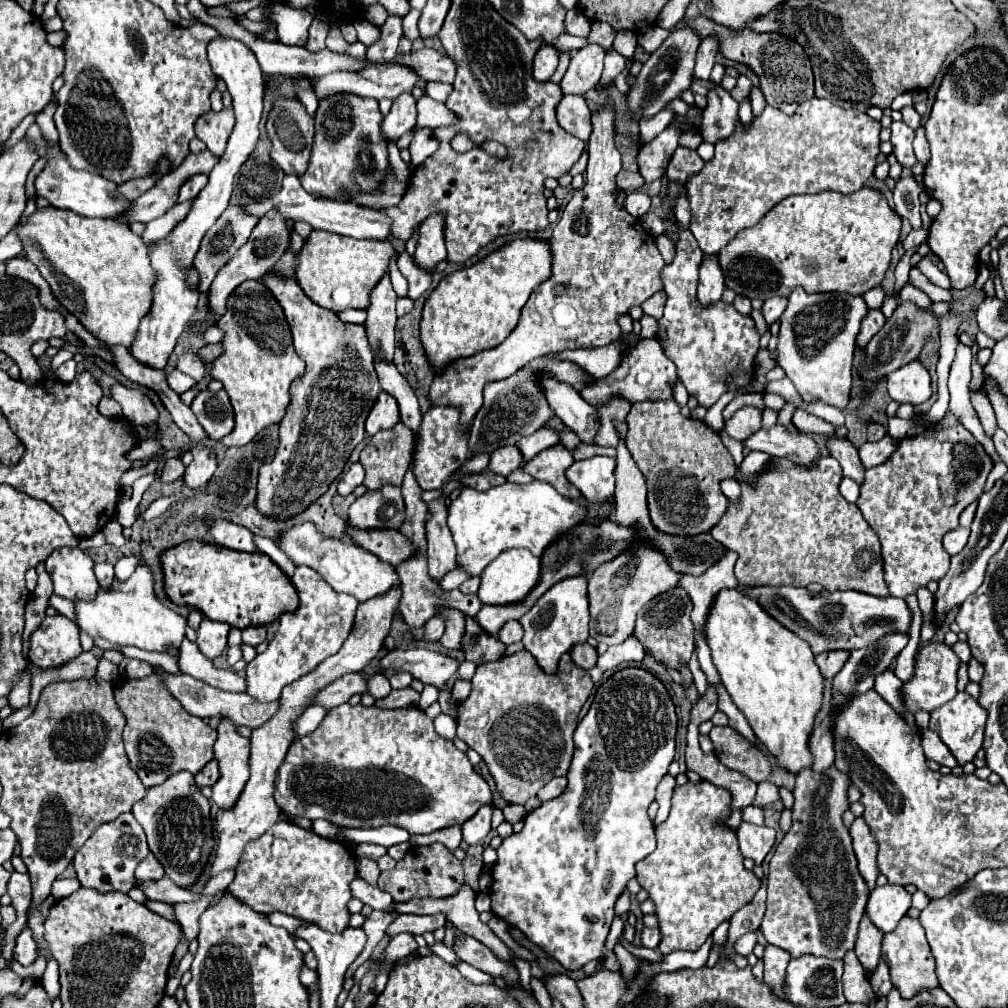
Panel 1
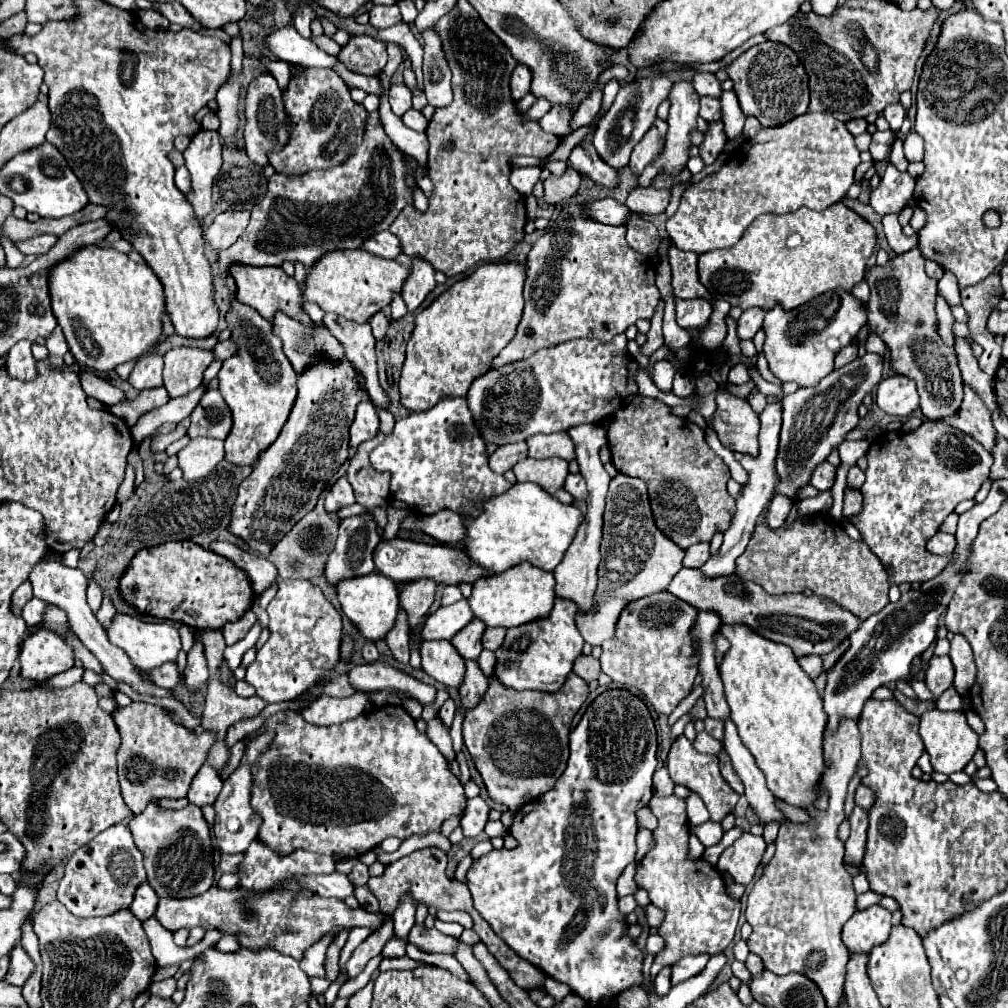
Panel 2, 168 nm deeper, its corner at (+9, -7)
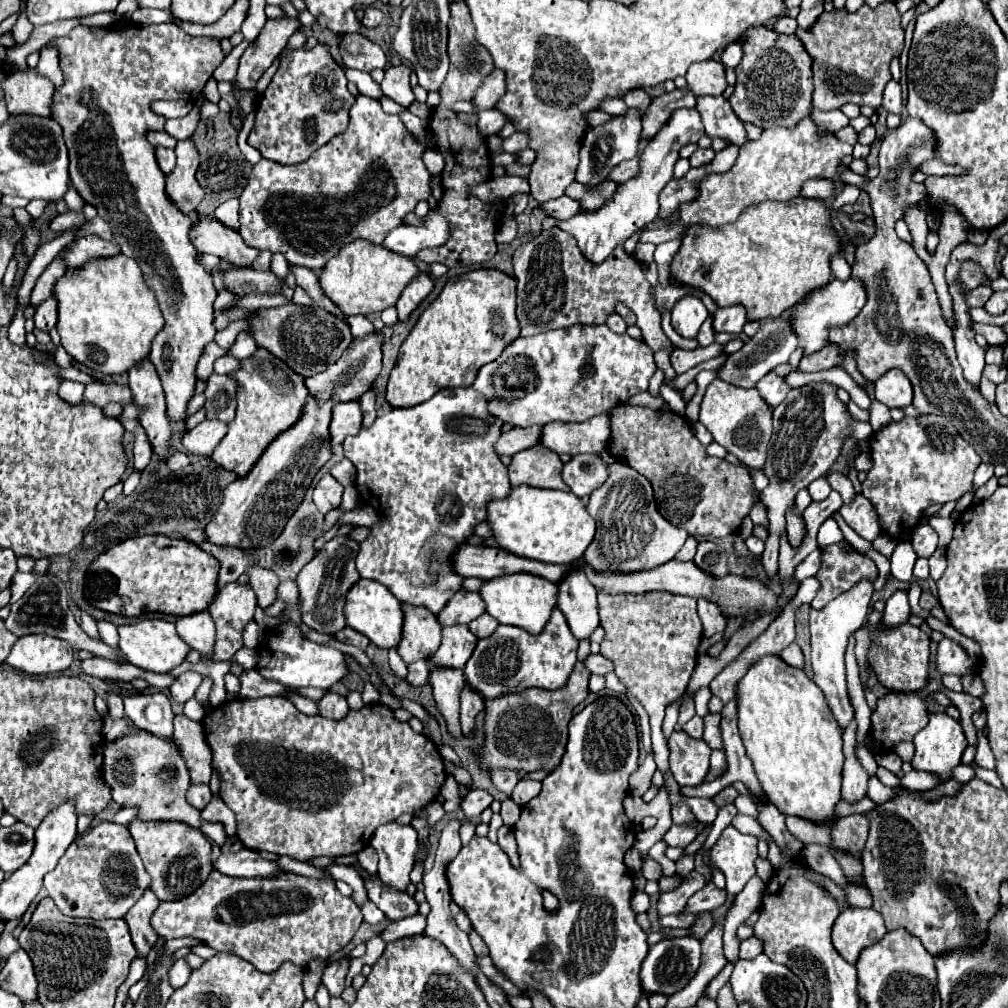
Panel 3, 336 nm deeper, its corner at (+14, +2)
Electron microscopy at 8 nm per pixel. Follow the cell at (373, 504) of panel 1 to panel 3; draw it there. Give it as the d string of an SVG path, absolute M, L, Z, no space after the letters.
M346 535L334 537L322 547L318 557L314 557L308 565L304 565L304 569L296 577L302 623L306 623L310 629L314 629L318 633L334 635L334 633L338 633L340 629L346 627L346 623L344 623L346 595L352 589L352 585L360 579L356 565L354 565L356 553L358 553L356 541L348 539Z

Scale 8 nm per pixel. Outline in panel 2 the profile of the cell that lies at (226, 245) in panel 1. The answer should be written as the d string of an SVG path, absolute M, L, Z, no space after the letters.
M225 210L205 230L203 238L207 240L207 244L213 250L221 252L237 242L237 238L243 234L243 230L249 224L249 216L251 216L251 212L247 212L247 210Z

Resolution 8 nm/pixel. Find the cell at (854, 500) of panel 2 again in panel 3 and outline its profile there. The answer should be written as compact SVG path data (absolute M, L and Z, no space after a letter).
M856 493L856 499L850 505L842 505L838 513L862 539L874 541L880 535L880 523L876 519L876 509L860 493Z

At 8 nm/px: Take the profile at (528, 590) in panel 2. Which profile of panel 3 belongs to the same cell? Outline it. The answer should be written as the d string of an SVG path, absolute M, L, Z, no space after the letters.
M516 573L486 581L480 589L480 595L486 603L486 613L490 613L498 623L522 627L528 633L540 633L548 623L552 609L556 607L556 591L558 585L550 583L548 579L540 579L530 573Z

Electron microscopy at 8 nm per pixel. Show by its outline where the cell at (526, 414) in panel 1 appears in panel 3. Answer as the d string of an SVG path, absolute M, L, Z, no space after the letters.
M572 325L566 329L546 331L536 337L518 337L496 361L484 365L474 381L474 389L488 397L488 409L504 423L518 427L544 425L552 421L586 421L598 413L604 413L618 403L626 403L628 397L648 389L648 381L656 371L652 349L644 341L636 341L630 335L618 335L606 325Z

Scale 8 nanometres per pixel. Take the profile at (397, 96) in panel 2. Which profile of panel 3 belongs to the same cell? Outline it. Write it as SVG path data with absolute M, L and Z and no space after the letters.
M404 63L398 65L398 67L388 65L386 77L380 83L380 87L382 87L386 97L390 97L392 101L396 101L398 105L408 109L414 103L414 93L410 89L408 81L410 81L410 67L408 65L404 65Z

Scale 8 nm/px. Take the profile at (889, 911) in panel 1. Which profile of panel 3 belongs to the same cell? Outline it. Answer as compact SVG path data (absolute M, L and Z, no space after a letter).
M848 907L834 921L832 945L848 963L854 965L860 951L872 943L878 943L884 933L884 919L878 911Z

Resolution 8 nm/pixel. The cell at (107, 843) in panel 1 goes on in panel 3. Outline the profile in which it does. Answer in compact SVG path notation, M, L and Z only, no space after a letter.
M106 821L80 835L68 847L56 869L44 877L44 887L56 907L68 917L122 919L150 887L150 879L128 827Z

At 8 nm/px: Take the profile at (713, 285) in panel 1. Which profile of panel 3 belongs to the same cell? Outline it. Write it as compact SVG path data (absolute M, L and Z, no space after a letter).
M684 297L672 309L672 327L676 329L678 335L686 339L694 339L708 315L710 315L708 309L698 297Z

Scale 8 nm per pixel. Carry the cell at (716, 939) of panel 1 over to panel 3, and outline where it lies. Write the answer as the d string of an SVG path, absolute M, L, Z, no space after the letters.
M668 937L662 939L660 943L652 945L644 963L642 963L642 987L644 991L650 993L662 993L662 995L674 995L676 991L684 989L692 975L696 975L700 967L700 941L692 937Z

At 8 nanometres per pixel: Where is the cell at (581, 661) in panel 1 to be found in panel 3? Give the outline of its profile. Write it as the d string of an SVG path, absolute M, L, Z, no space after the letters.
M590 655L590 657L584 661L584 665L590 669L590 673L596 673L596 675L606 675L606 673L614 671L612 661L608 661L608 659L602 657L602 655Z

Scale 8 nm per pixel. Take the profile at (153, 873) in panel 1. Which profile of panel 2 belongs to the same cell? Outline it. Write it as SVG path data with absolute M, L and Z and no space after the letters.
M145 880L145 884L141 884L141 888L137 888L135 896L133 896L133 904L131 904L131 912L139 918L145 920L149 916L153 916L155 908L157 908L157 894L153 892L153 888L149 888L149 882Z

